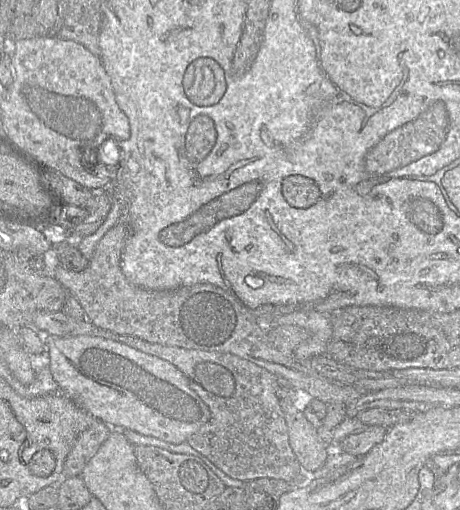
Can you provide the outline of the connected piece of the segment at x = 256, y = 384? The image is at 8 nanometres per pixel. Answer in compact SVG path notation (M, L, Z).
M62 311L37 313L33 319L33 327L37 331L46 331L50 335L58 337L86 335L110 339L171 363L186 376L190 388L207 405L211 414L209 421L188 437L186 442L233 479L242 481L258 478L280 479L294 486L302 467L289 444L288 428L276 395L278 378L266 369L230 353L164 346L134 336L116 334L95 326L87 318L86 320L76 320L65 315Z

